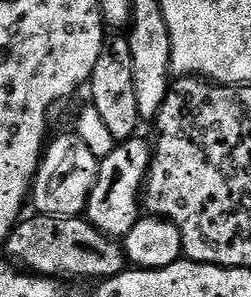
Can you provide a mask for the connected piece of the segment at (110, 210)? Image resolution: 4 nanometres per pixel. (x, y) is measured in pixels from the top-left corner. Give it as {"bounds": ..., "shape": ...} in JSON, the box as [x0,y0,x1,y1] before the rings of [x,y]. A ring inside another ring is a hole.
{"bounds":[84,135,151,239],"shape":[[[141,135],[130,137],[113,148],[111,155],[100,158],[95,185],[84,211],[84,216],[99,232],[114,239],[124,239],[127,231],[135,227],[139,219],[139,194],[145,184],[145,176],[149,174],[150,164],[151,145]]]}

